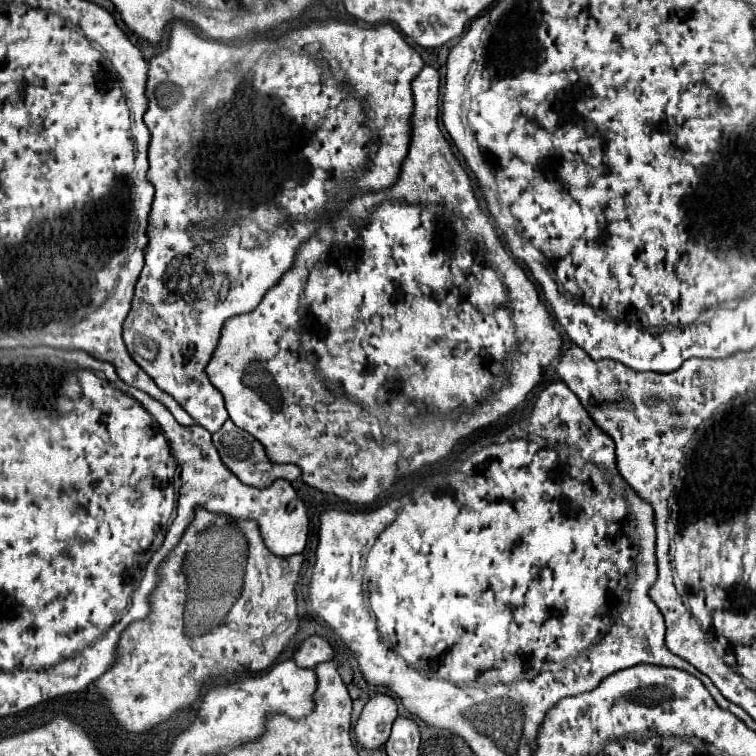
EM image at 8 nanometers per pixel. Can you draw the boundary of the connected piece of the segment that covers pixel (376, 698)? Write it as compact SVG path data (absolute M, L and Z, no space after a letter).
M374 693L370 701L364 705L360 719L354 727L356 739L366 749L378 749L382 747L388 737L394 719L398 717L396 701L388 693Z

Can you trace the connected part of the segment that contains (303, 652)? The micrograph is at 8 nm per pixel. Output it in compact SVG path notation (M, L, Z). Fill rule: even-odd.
M320 635L308 637L292 657L300 667L314 669L318 663L334 659L334 647Z

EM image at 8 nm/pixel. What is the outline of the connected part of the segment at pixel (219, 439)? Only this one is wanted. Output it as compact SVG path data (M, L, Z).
M230 419L220 427L220 431L216 431L212 435L212 441L214 441L214 447L218 449L220 453L220 459L222 463L246 485L252 485L252 487L258 487L258 489L264 489L268 485L272 485L276 479L286 479L286 481L296 481L302 477L302 471L300 467L296 465L280 465L280 463L272 463L268 457L266 457L266 451L262 447L262 443L258 439L254 439L250 433L244 433L244 429L238 429Z

